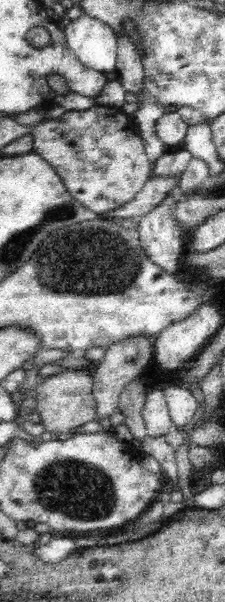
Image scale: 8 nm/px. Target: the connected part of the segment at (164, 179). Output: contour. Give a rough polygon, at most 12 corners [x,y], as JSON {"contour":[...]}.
{"contour":[[180,175],[152,176],[103,219],[138,219],[176,191]]}

